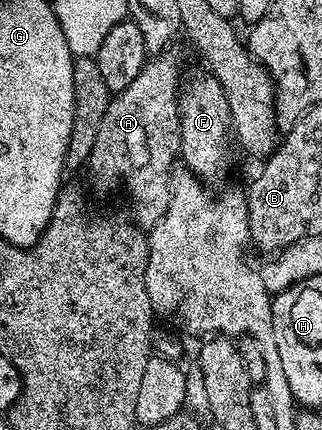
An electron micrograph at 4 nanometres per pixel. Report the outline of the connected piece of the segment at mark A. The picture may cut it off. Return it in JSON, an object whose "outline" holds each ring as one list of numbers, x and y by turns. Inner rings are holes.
{"outline":[[173,51,159,52,147,59,136,79,123,92,111,95,88,165,90,180,100,191,114,192,126,184,134,207,133,223,143,230,153,228,168,210,170,177,182,150,178,117,178,75,182,68]]}

